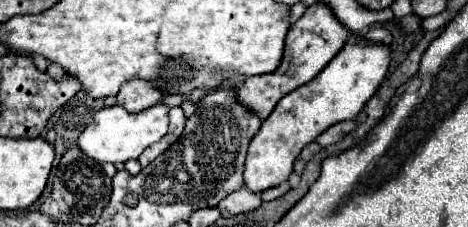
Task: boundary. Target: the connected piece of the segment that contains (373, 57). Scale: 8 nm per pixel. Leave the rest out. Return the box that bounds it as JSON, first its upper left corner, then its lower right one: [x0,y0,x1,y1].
[244,36,390,192]

